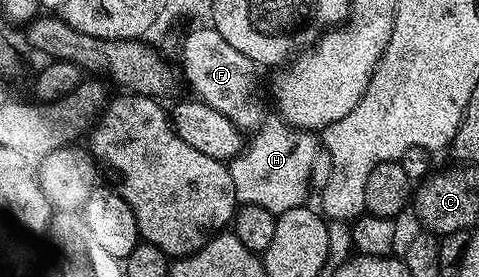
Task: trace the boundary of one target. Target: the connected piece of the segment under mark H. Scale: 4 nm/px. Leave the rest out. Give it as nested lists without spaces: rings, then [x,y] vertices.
[[[267,115],[257,128],[250,148],[229,161],[232,184],[242,204],[264,206],[272,213],[301,208],[312,189],[312,168],[320,151],[320,140],[313,131],[296,128],[286,123],[281,115]]]

